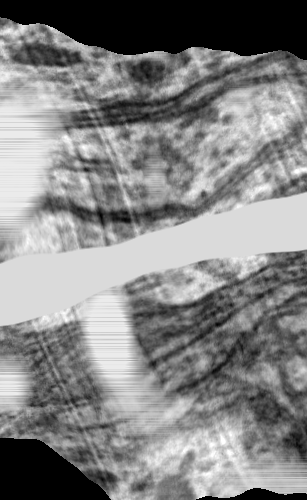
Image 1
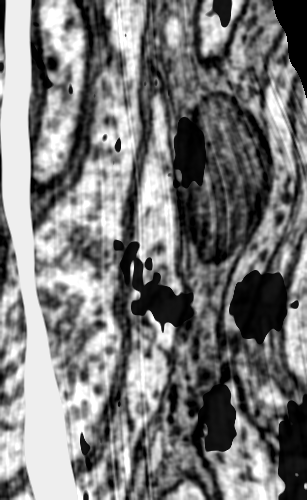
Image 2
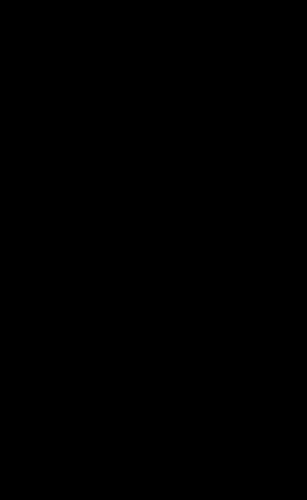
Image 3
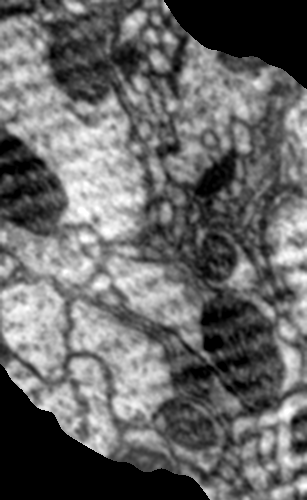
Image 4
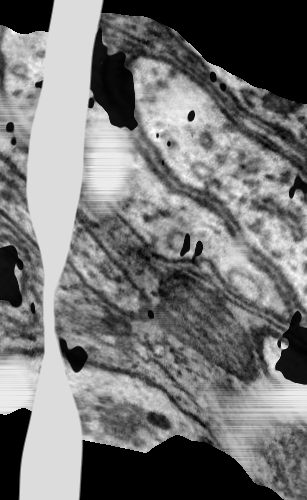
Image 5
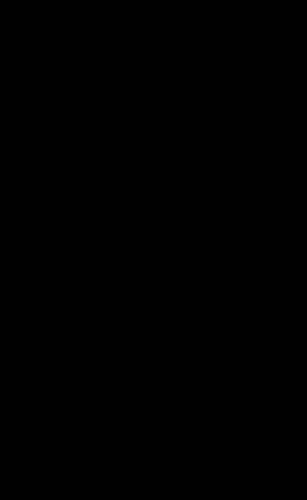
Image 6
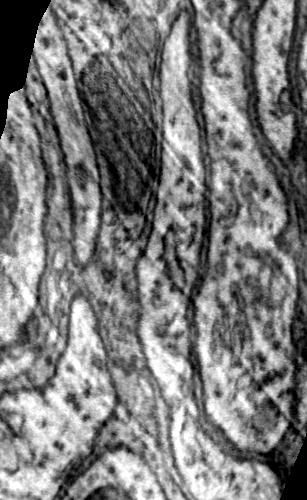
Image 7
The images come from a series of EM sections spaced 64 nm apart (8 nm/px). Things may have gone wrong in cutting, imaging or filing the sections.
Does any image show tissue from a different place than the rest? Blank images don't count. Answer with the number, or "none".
4

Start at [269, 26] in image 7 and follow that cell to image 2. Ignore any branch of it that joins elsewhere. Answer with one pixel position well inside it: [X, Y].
[64, 36]

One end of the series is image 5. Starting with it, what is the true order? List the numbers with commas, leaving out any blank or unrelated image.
5, 1, 2, 7

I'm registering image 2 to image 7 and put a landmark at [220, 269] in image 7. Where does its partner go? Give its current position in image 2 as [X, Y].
[100, 304]

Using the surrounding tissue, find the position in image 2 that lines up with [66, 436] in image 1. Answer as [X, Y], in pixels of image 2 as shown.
[302, 161]

